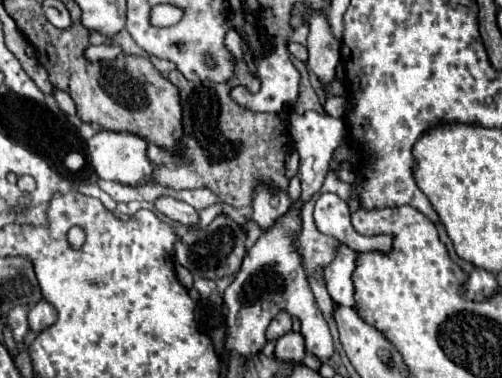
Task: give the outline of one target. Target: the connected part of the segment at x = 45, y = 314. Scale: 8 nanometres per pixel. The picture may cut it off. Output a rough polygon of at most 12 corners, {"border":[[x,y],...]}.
{"border":[[38,302],[28,312],[28,326],[40,334],[56,322],[52,304]]}

